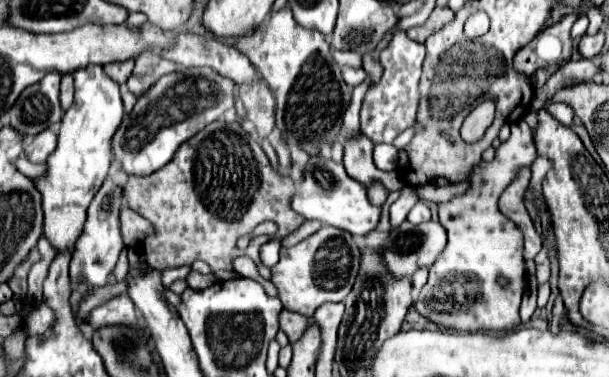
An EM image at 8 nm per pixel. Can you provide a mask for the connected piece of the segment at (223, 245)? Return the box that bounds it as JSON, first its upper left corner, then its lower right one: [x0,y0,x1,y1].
[124,121,304,271]

